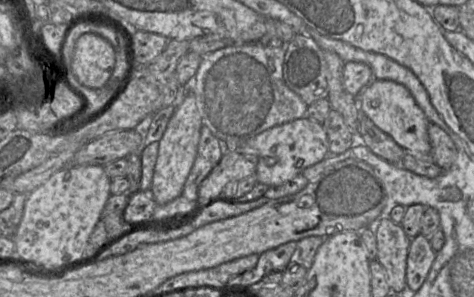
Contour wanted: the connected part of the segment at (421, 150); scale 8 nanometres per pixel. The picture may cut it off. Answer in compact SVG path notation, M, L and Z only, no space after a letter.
M373 79L361 91L357 100L361 113L367 116L379 129L391 136L406 152L411 152L421 160L433 160L427 132L430 121L406 87L391 80Z

